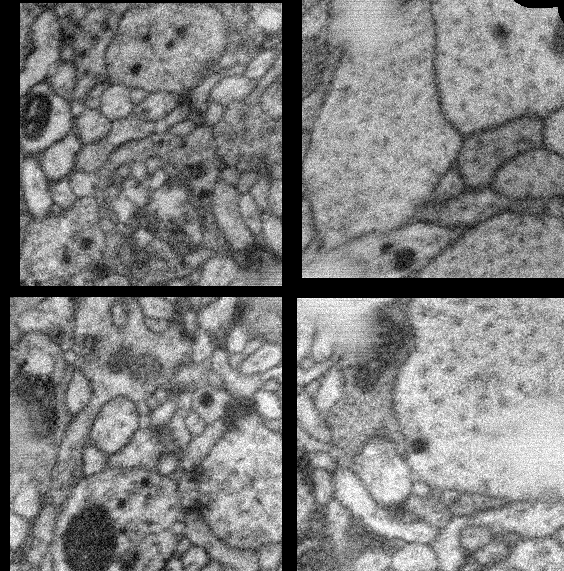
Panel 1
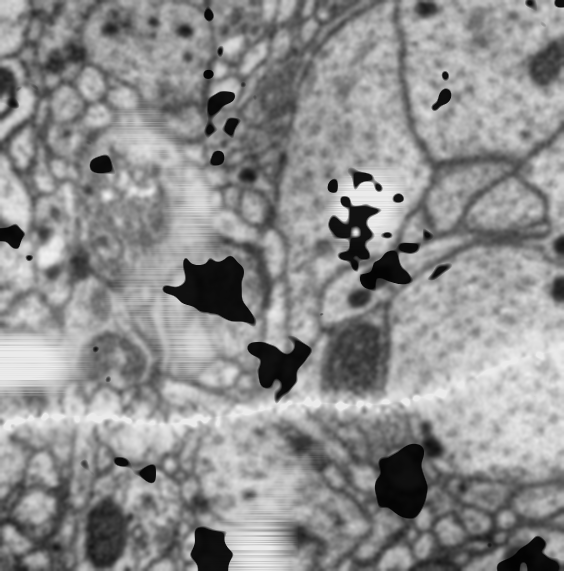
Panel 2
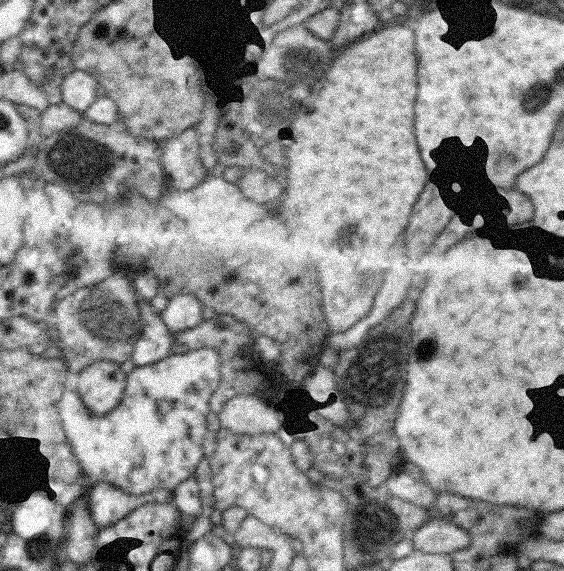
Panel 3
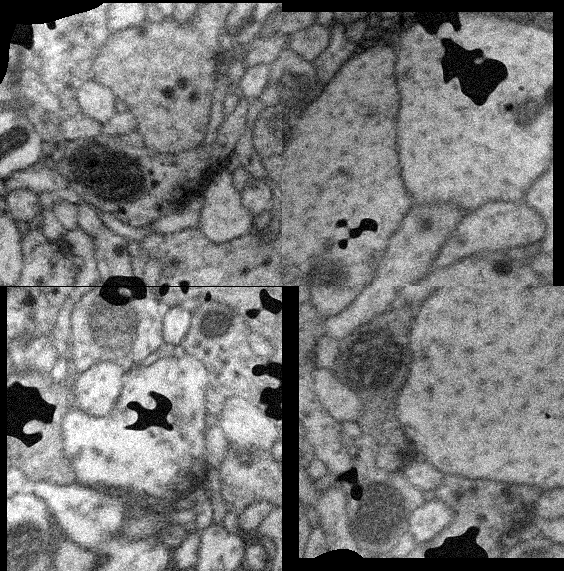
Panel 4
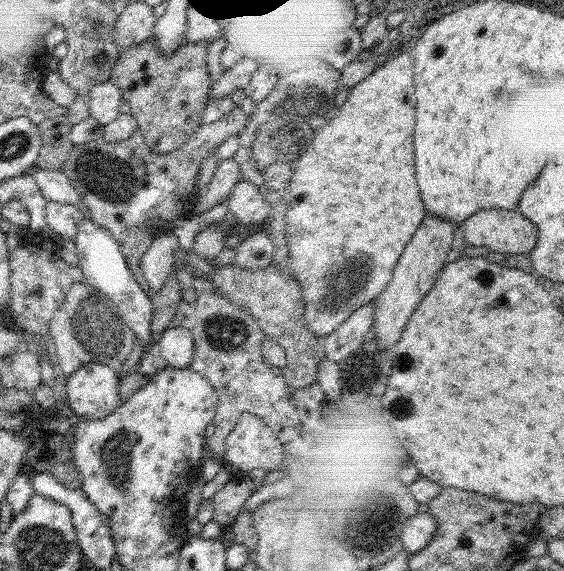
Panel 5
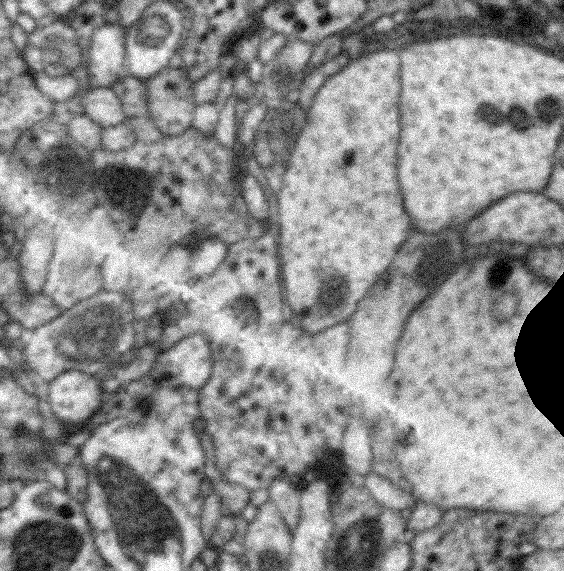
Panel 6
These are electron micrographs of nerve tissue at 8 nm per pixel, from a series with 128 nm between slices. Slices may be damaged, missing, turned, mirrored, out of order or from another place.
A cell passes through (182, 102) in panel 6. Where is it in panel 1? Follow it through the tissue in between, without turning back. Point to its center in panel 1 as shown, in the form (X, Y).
(167, 47)

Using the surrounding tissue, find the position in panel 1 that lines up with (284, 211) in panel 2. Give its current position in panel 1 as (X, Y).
(309, 195)

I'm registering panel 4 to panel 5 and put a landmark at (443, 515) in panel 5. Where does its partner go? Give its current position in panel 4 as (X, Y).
(443, 507)

